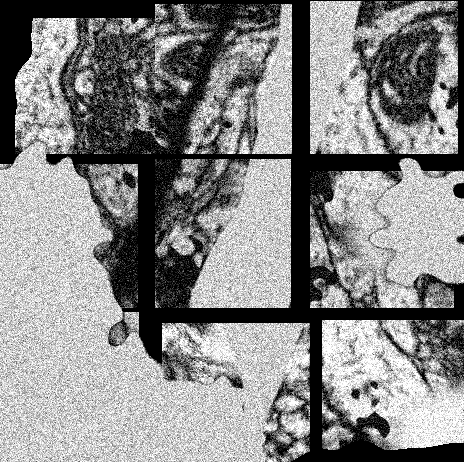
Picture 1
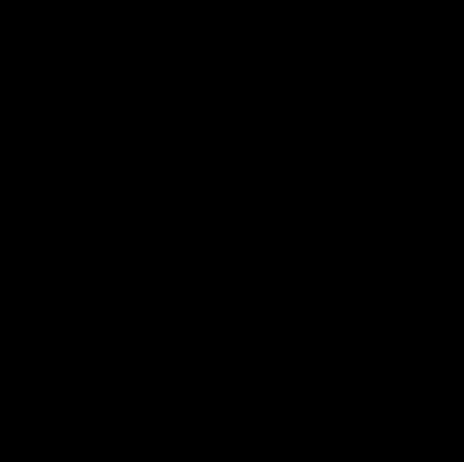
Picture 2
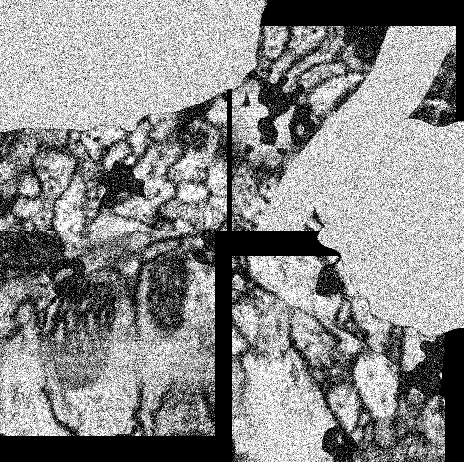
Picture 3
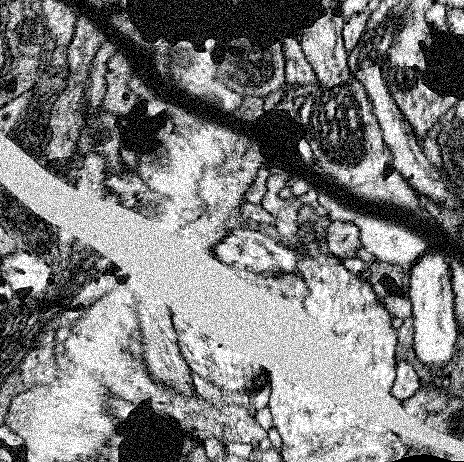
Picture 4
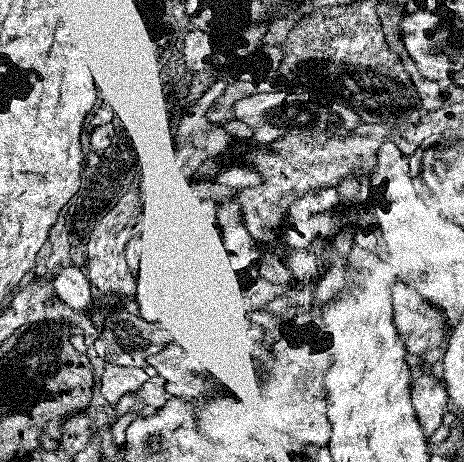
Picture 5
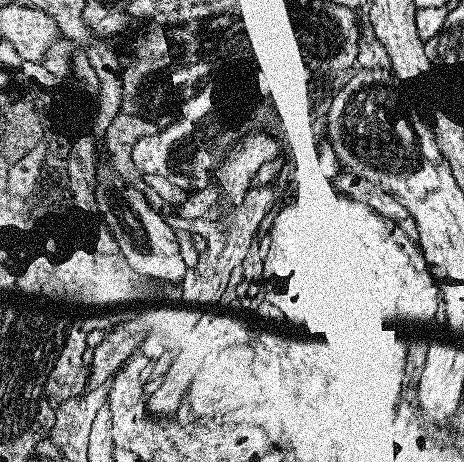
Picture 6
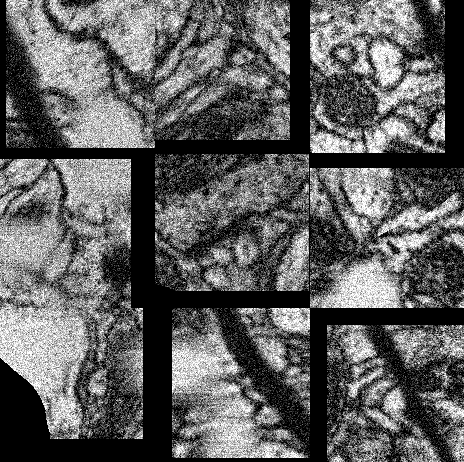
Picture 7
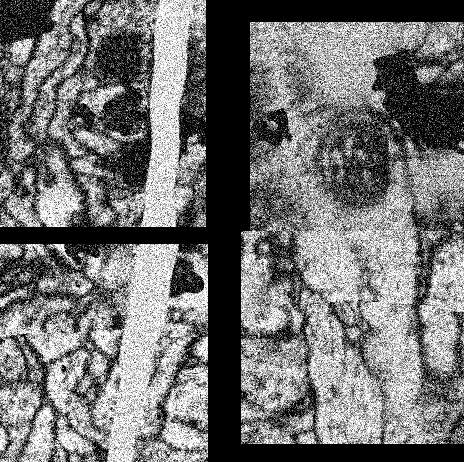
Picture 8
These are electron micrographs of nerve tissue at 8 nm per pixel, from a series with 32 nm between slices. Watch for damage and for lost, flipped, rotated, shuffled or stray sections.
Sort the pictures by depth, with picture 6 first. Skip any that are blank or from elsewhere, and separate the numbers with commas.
6, 4, 8, 3, 5, 1, 7

